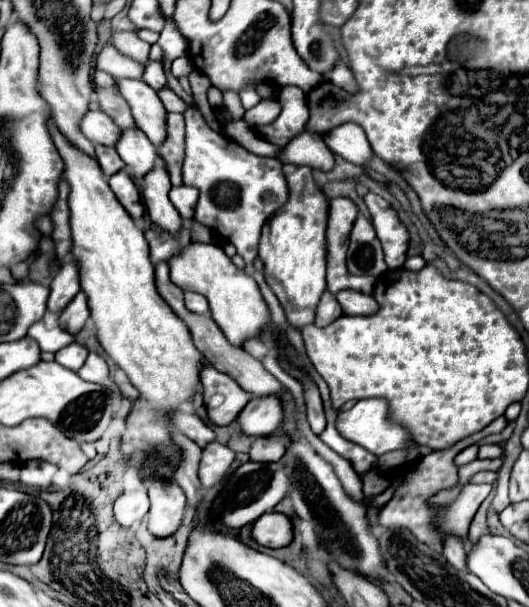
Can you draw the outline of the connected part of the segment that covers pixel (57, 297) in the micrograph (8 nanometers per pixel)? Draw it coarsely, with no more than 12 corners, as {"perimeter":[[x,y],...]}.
{"perimeter":[[68,260],[50,282],[50,312],[64,310],[80,292],[80,270]]}

